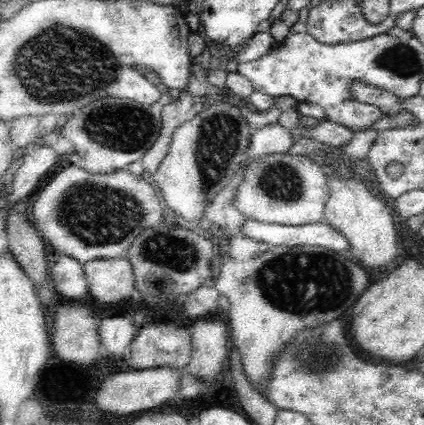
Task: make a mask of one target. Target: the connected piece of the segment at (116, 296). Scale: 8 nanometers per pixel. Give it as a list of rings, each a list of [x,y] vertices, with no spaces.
[[[126,256],[89,261],[84,266],[89,296],[100,302],[118,302],[134,294],[134,268]]]

